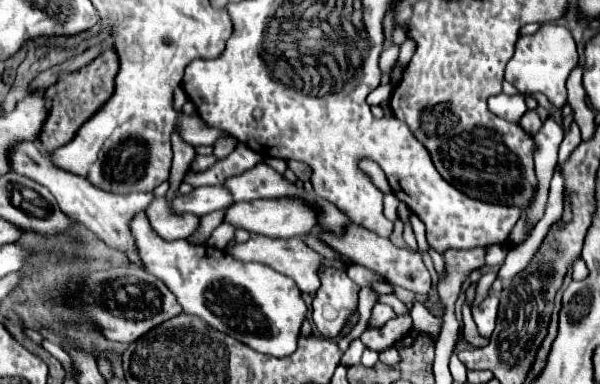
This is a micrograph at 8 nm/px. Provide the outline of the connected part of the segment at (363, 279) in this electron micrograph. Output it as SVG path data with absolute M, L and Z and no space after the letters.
M351 265L349 269L347 269L347 275L359 285L359 287L369 287L369 285L373 285L373 283L383 283L385 281L385 277L383 275L375 275L375 273L371 273L367 267L361 267L361 265Z

